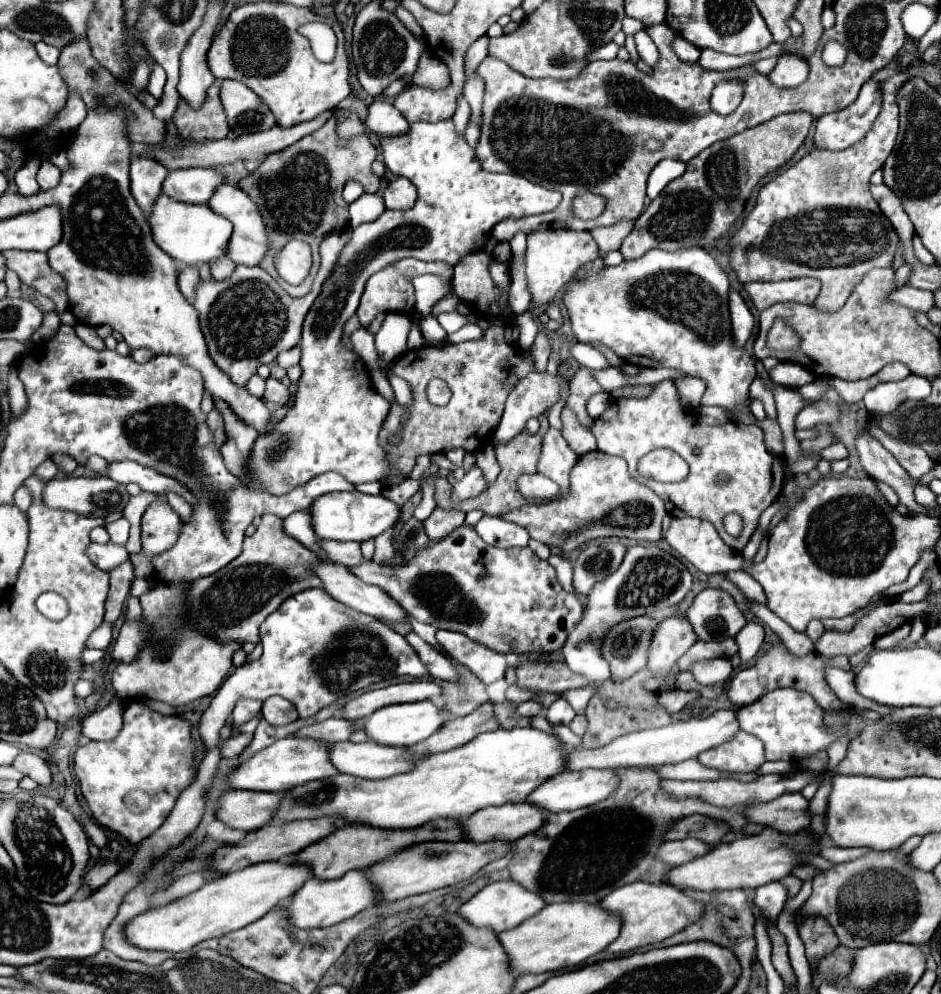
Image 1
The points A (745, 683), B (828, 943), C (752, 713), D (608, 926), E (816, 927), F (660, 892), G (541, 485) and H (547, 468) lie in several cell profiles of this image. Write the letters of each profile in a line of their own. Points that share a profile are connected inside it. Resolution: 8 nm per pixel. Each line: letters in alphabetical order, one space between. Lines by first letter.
A
B E
C
D
F
G
H

